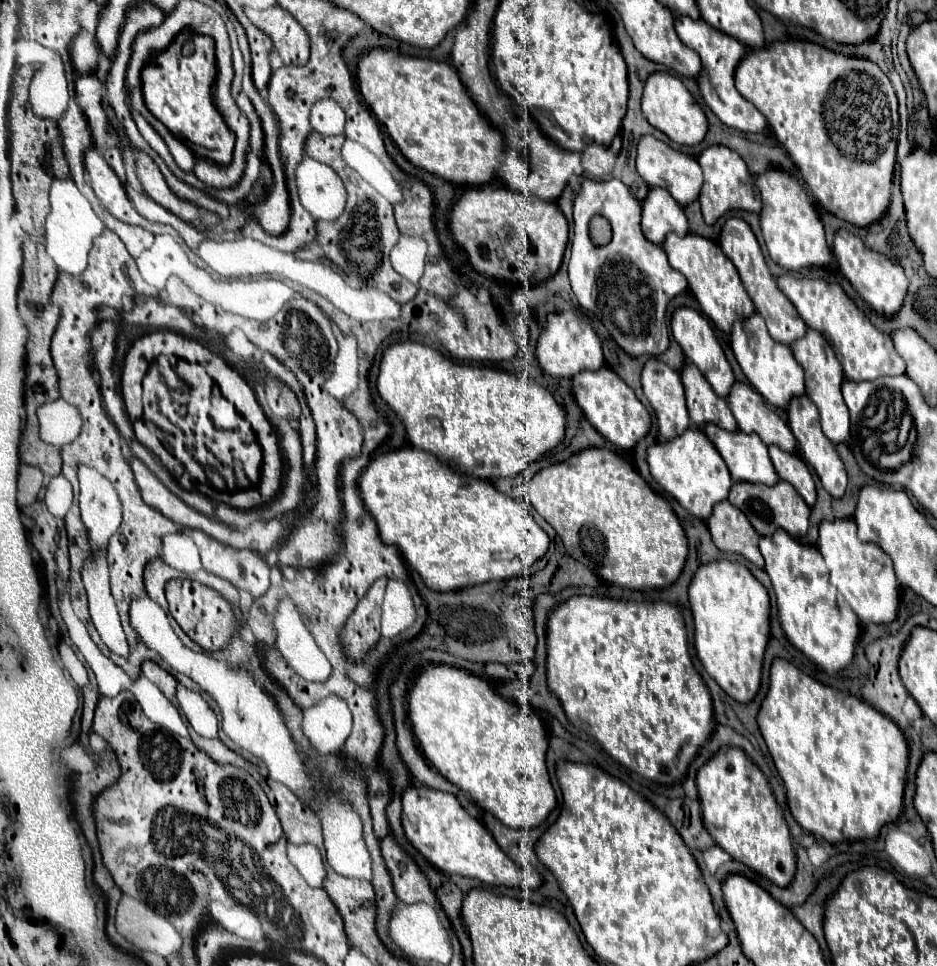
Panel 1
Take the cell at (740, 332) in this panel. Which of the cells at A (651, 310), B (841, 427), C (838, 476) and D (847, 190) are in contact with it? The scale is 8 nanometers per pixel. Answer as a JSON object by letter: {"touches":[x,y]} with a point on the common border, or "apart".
{"A":"apart","B":{"touches":[800,367]},"C":{"touches":[793,397]},"D":"apart"}

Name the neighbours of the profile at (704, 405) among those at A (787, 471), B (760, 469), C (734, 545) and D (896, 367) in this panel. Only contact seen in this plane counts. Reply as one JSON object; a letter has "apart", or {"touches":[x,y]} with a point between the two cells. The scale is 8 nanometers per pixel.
{"A":"apart","B":{"touches":[719,426]},"C":"apart","D":"apart"}

